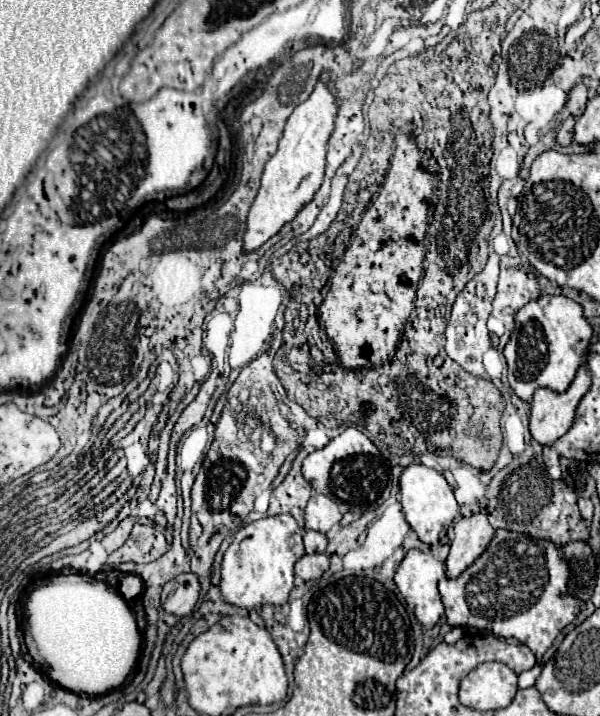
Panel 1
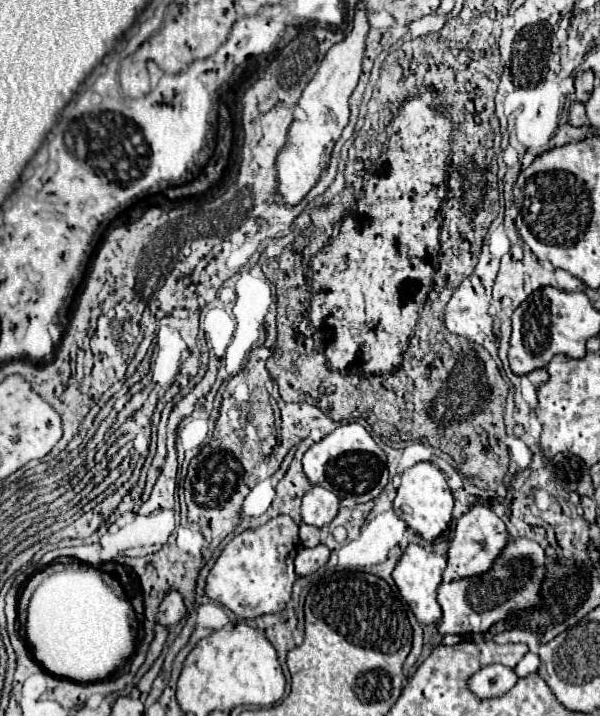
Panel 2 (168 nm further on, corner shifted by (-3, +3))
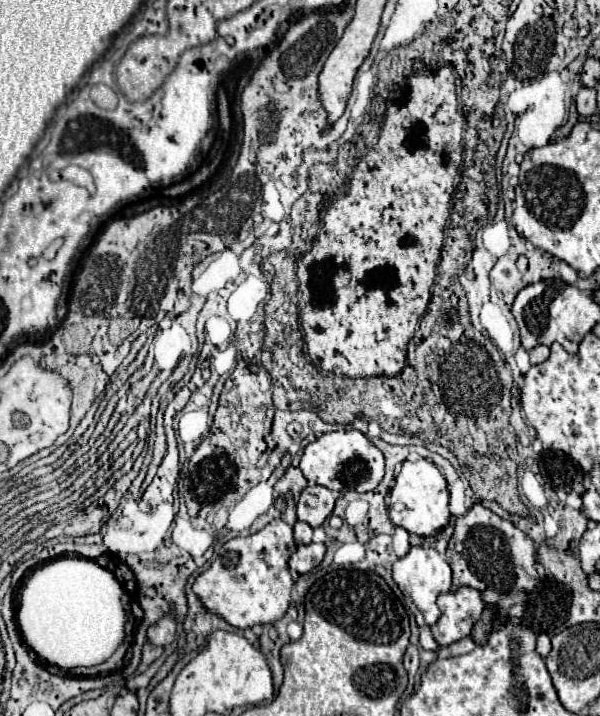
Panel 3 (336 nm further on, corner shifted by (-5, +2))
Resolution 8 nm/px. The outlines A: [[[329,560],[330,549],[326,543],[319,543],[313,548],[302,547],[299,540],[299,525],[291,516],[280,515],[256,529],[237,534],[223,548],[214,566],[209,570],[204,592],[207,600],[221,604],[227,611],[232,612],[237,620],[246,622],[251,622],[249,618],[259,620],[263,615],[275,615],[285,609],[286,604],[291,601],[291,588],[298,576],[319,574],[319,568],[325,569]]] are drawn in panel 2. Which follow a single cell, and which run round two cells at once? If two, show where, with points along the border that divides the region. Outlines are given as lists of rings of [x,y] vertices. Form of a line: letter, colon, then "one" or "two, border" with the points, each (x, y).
A: two, border (301, 546), (296, 551), (293, 560), (293, 568), (298, 575)

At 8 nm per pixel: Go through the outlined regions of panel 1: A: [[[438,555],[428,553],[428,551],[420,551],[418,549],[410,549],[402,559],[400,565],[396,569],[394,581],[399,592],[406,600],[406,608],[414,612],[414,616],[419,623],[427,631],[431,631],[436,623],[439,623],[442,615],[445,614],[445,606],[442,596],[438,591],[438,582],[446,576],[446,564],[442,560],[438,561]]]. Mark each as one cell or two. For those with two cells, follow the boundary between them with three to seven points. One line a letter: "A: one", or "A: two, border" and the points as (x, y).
A: one

